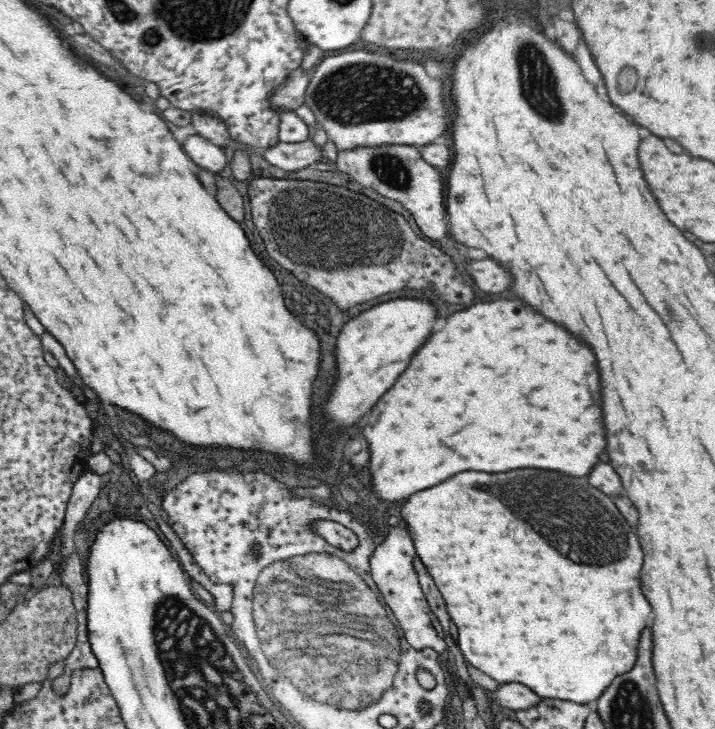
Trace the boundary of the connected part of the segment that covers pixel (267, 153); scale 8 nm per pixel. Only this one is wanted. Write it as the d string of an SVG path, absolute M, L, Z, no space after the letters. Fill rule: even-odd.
M306 139L299 143L285 143L278 141L274 146L261 151L261 157L271 164L286 170L286 172L296 172L306 168L308 164L320 162L325 157L312 140Z

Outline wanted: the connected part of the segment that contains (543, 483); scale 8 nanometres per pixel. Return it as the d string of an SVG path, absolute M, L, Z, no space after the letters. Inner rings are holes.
M522 468L522 470L516 470L516 472L502 472L502 474L492 474L492 476L488 476L486 472L460 472L460 474L444 480L442 484L436 484L434 488L412 494L404 502L400 512L402 512L402 518L408 526L407 531L414 548L416 548L416 556L422 560L428 574L434 578L434 584L438 586L442 598L446 600L446 608L448 608L454 624L458 626L457 645L464 652L465 660L472 662L476 668L480 668L488 676L492 676L497 683L504 684L506 682L506 684L510 684L514 682L522 684L524 687L528 686L528 689L538 697L593 705L617 676L620 676L626 670L629 671L635 665L638 654L638 640L640 640L640 634L646 628L648 618L650 618L650 604L640 592L642 550L640 550L640 544L638 544L638 538L636 538L634 530L628 526L628 522L616 510L612 499L608 498L604 492L596 490L594 486L588 486L588 480L584 476L576 478L576 476L566 476L562 472L540 470L540 468ZM578 532L584 538L590 538L590 534L594 534L594 538L590 538L592 542L590 544L578 542Z

